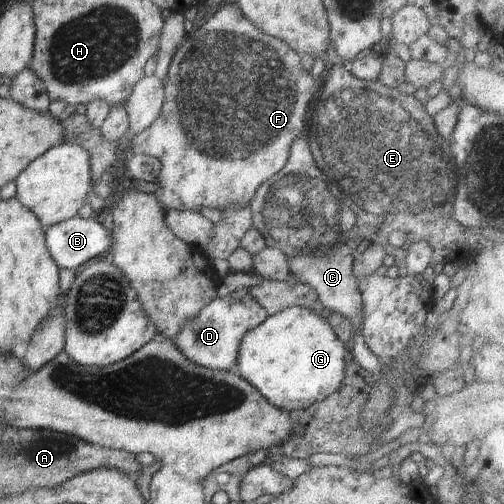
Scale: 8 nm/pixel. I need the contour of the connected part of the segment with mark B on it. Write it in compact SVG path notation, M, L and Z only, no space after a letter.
M78 215L51 227L43 227L46 246L54 262L65 269L75 269L90 259L100 258L111 250L113 238L96 218L81 219Z

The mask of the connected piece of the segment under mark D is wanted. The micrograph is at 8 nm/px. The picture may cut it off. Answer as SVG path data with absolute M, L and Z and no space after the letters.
M248 293L237 300L232 294L224 297L216 296L200 309L197 315L188 319L181 329L171 338L170 342L182 352L186 350L186 358L190 362L210 368L212 371L238 372L237 360L243 336L262 324L269 314Z

